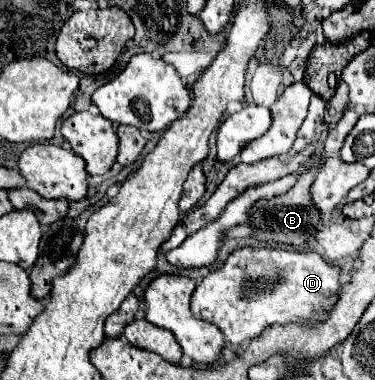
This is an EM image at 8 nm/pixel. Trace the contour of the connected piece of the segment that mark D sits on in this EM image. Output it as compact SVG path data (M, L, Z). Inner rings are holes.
M250 247L235 250L223 268L211 270L203 282L197 286L191 298L191 312L205 322L215 324L223 334L225 340L231 342L233 346L243 346L245 342L259 338L265 328L275 326L275 324L315 324L327 320L333 304L339 298L341 290L341 268L335 264L329 264L327 260L321 258L319 252L307 250L306 252L297 250L287 250L279 247ZM261 282L261 290L257 290L253 284Z

